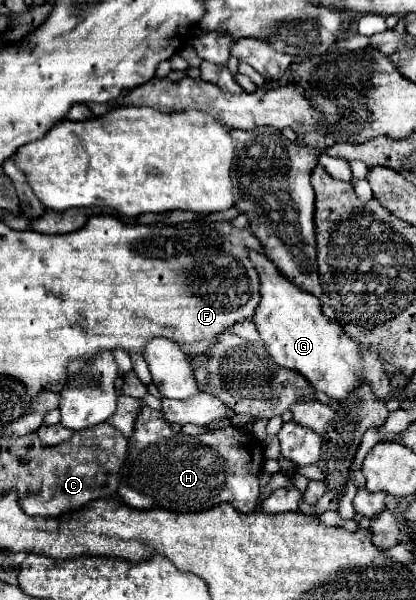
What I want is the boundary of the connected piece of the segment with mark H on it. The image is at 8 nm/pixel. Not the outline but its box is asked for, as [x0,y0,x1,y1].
[118,407,264,513]

